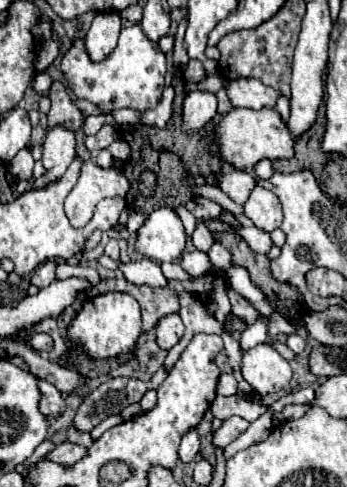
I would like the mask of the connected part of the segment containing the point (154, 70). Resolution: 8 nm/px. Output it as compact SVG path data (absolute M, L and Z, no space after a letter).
M140 25L124 27L118 39L118 47L114 53L110 53L108 59L94 63L88 57L84 57L82 41L76 41L72 49L62 57L62 73L68 79L68 85L72 87L74 95L78 99L86 99L100 109L136 109L144 111L154 107L164 89L164 73L166 73L166 57L156 49L156 43L146 39Z

